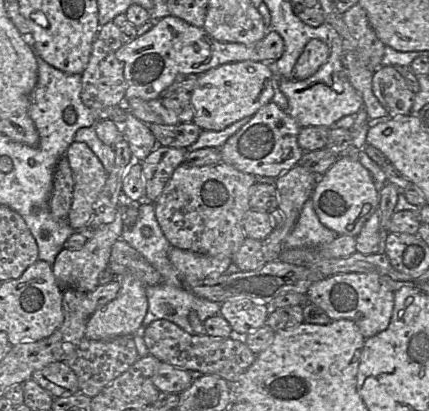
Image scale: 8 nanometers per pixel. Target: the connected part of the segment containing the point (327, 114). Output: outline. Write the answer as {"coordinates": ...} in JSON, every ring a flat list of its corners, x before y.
{"coordinates":[[330,27,331,54,314,75,305,80,279,78,279,88,288,100,287,113,303,127,325,126,331,128,338,120,348,115,355,115,364,108,363,99,350,84,348,71,343,65,344,42,337,31]]}

